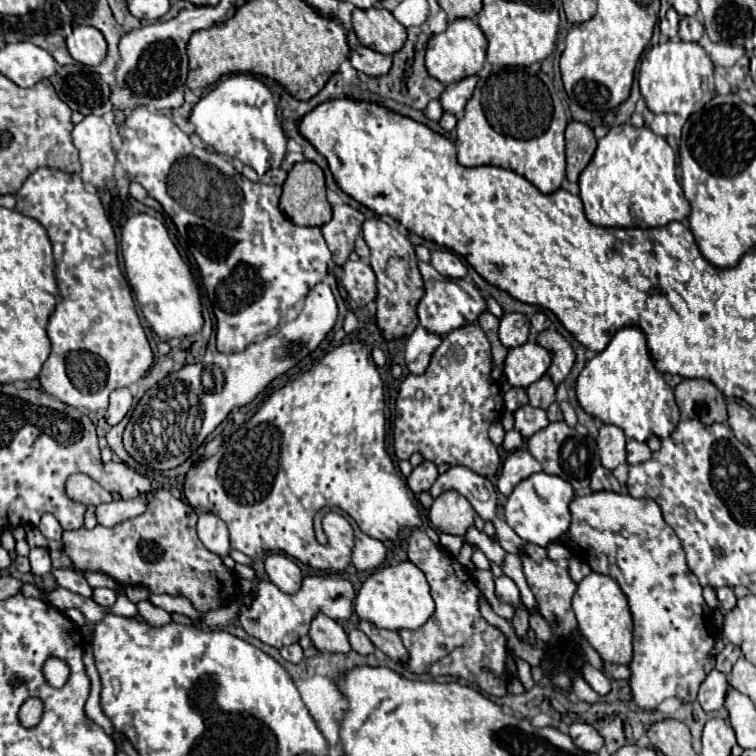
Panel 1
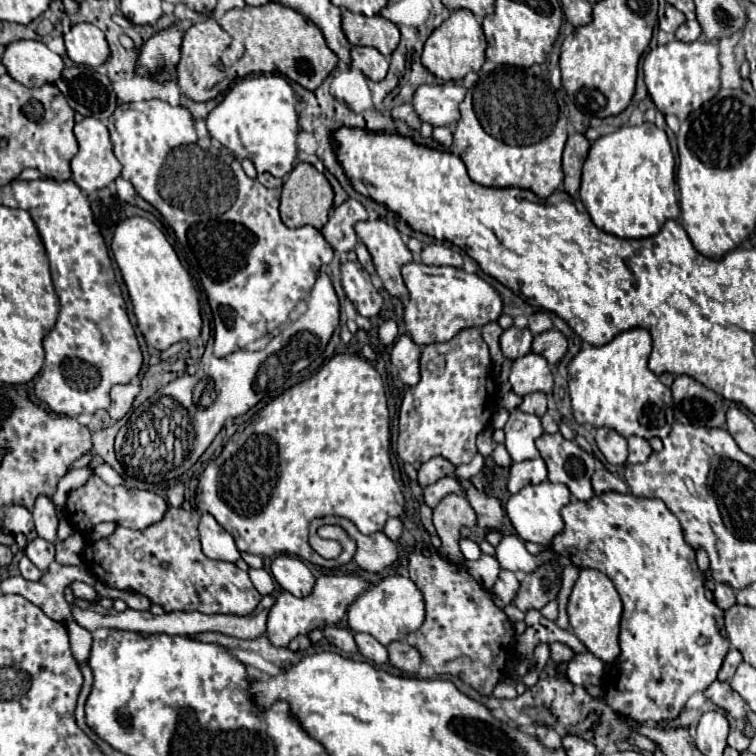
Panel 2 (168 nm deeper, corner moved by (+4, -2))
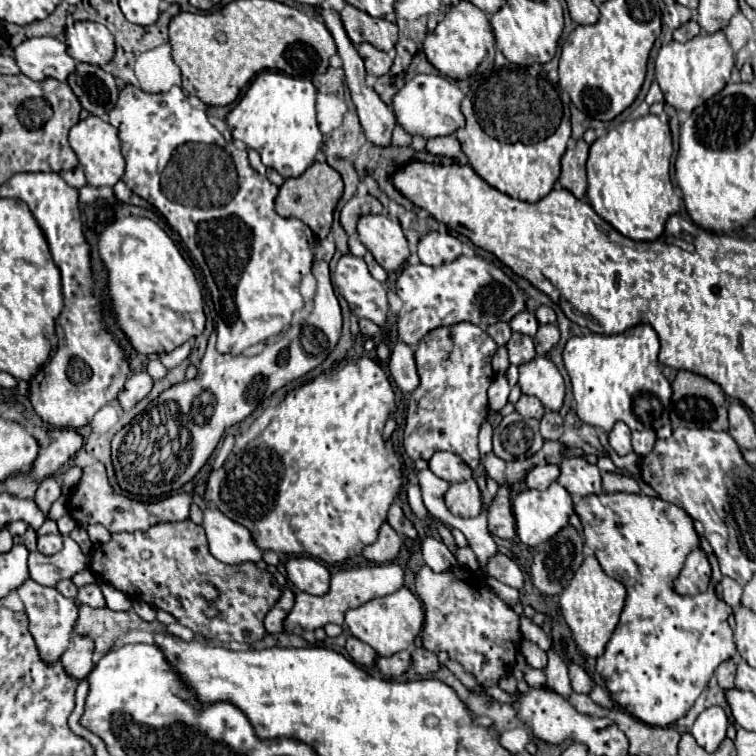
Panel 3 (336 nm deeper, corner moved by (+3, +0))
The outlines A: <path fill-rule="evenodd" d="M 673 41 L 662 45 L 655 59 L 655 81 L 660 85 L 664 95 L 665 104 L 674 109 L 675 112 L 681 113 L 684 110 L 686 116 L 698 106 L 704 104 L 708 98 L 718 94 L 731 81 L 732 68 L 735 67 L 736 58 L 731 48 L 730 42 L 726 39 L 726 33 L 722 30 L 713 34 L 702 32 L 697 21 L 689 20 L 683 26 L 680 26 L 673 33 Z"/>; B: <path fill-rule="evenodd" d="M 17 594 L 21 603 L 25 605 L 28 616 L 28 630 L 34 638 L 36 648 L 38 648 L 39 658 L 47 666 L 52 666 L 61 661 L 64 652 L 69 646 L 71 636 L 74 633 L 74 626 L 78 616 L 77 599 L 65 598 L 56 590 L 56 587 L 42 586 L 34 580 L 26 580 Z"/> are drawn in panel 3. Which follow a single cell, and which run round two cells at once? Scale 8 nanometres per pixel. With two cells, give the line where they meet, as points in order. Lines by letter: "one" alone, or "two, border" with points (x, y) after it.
A: two, border (701, 32), (682, 42), (673, 41)
B: one

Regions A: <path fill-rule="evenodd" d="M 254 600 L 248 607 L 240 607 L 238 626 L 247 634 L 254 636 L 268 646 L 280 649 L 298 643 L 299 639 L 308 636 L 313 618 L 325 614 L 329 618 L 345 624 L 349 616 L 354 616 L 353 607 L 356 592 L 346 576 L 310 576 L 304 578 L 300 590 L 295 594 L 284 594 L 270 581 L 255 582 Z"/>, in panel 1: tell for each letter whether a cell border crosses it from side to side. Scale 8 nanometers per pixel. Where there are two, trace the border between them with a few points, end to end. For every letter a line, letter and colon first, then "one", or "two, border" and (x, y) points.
A: one

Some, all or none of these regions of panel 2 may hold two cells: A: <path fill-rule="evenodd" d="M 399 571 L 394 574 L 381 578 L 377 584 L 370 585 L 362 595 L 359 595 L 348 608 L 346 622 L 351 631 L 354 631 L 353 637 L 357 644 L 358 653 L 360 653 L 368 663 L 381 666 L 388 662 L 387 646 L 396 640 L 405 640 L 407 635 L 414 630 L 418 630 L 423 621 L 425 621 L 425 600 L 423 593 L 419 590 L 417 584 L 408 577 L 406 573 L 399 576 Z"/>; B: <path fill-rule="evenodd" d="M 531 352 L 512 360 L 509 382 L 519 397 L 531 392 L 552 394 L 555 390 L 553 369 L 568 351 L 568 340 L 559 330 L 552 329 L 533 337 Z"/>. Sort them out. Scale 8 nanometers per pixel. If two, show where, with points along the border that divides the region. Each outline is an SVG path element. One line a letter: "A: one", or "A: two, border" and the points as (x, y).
A: two, border (354, 632), (363, 631), (368, 633), (386, 647)
B: two, border (532, 351), (539, 353), (553, 368)

